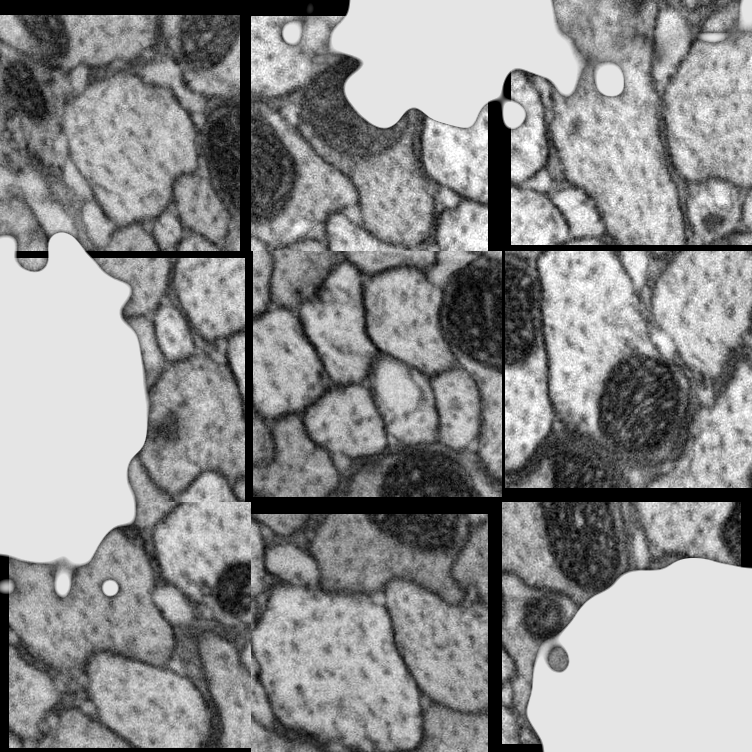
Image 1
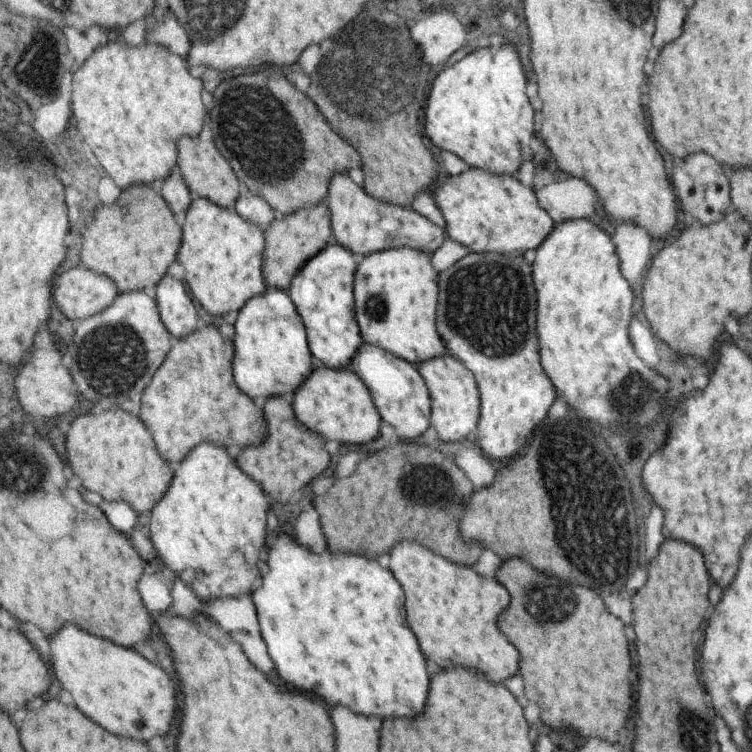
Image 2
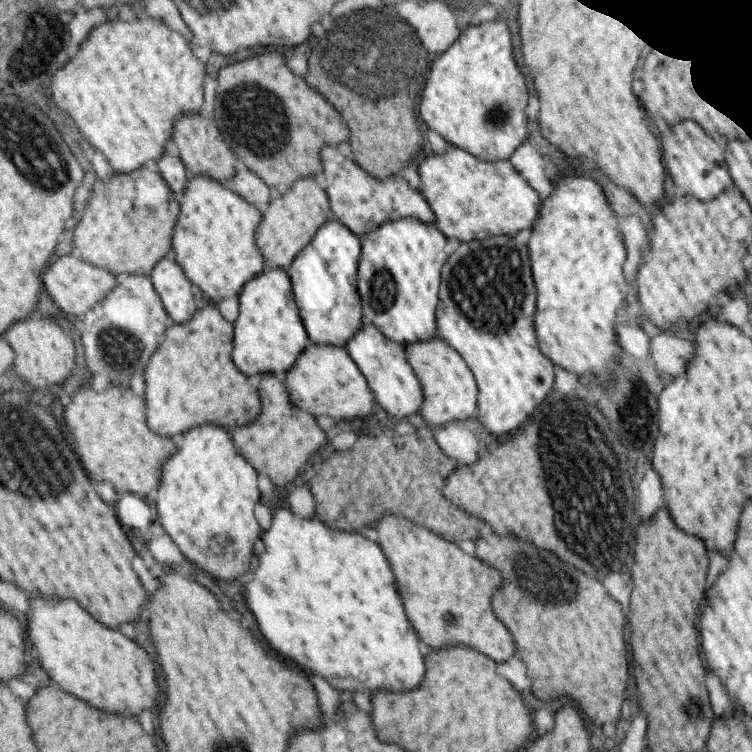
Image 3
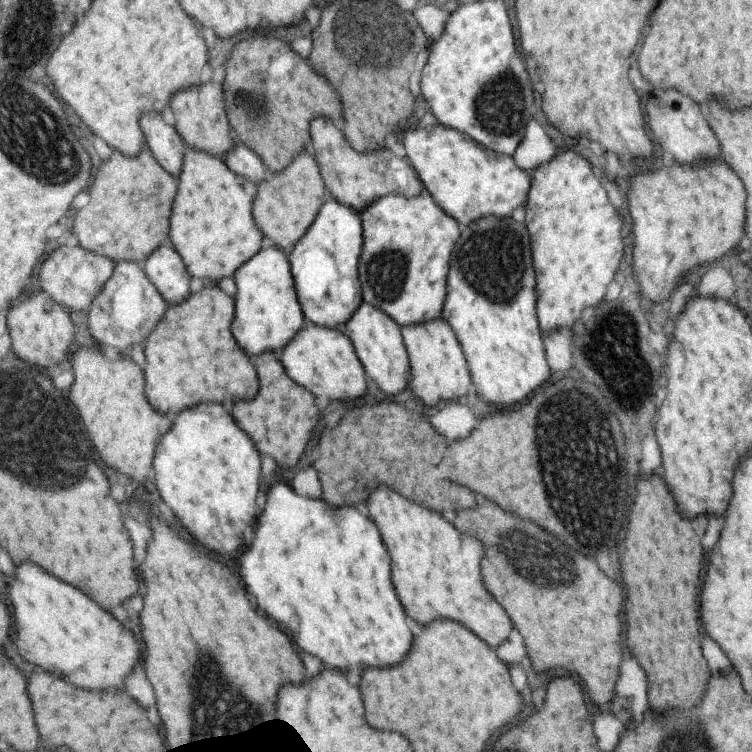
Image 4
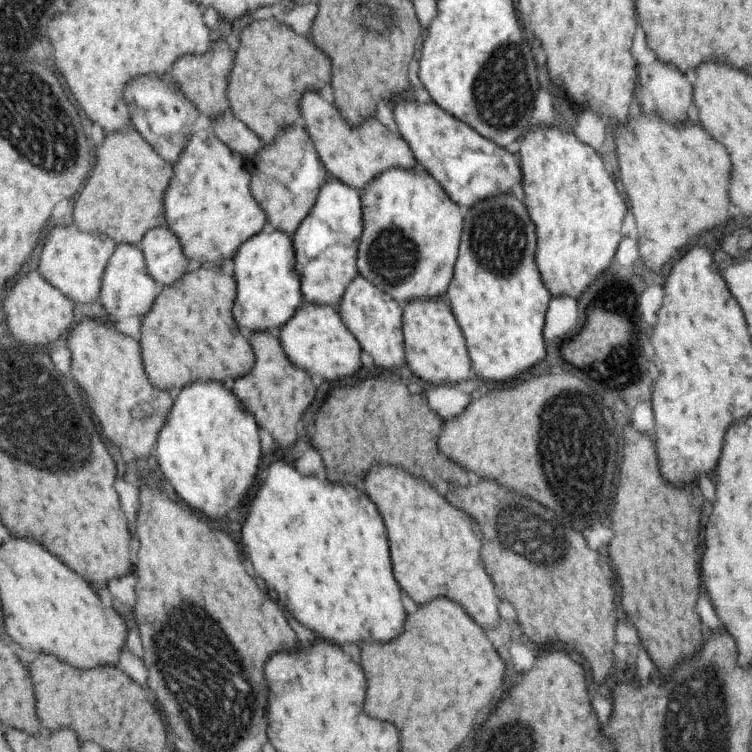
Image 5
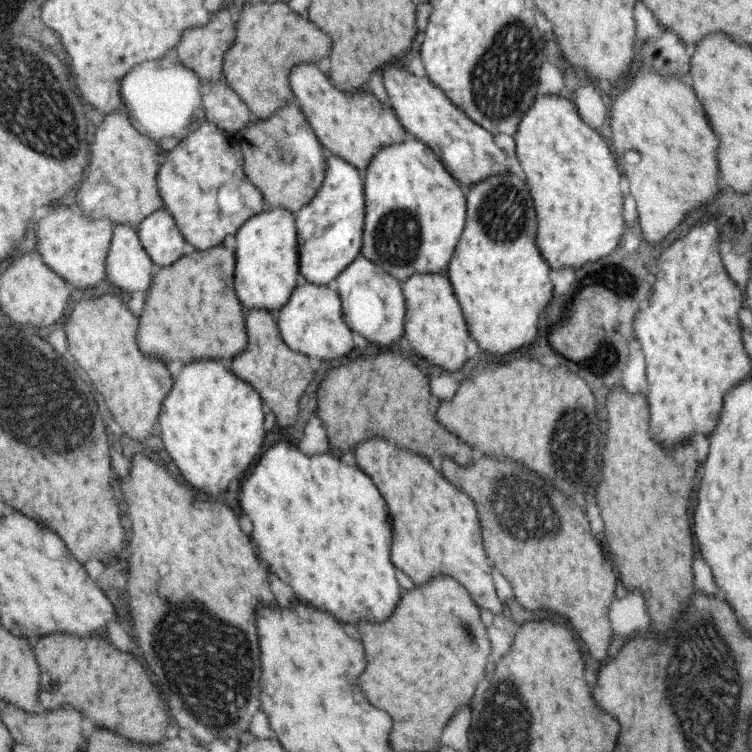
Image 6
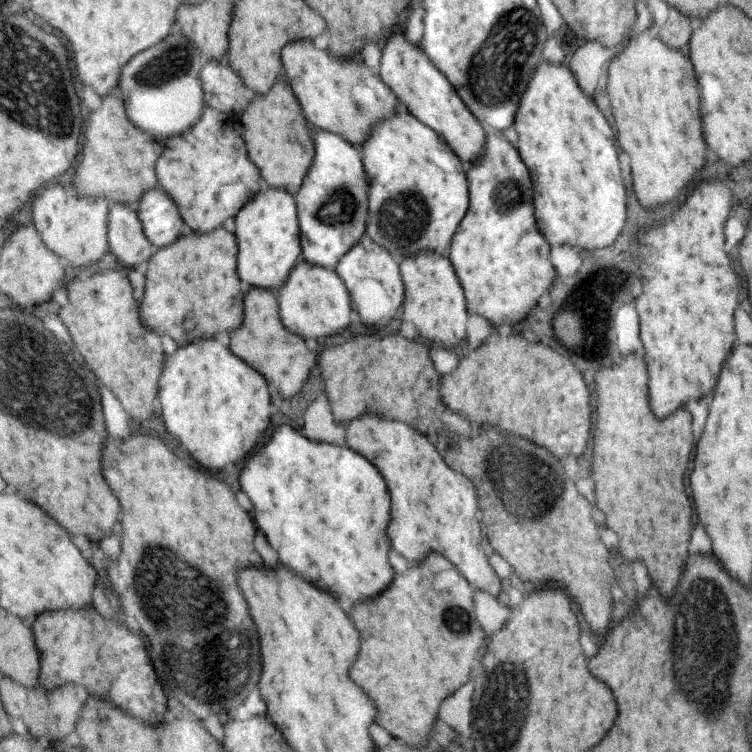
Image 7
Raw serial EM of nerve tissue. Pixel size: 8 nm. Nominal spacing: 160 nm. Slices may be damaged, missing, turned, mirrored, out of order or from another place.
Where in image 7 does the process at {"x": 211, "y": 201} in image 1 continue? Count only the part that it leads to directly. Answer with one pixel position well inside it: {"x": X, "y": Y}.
{"x": 208, "y": 25}

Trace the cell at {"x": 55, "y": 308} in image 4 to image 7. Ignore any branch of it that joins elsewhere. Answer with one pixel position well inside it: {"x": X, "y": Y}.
{"x": 27, "y": 270}

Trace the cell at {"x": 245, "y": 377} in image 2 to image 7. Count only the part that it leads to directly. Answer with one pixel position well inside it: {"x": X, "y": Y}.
{"x": 270, "y": 233}

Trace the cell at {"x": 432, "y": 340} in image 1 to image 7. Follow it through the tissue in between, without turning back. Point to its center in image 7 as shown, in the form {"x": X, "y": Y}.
{"x": 417, "y": 194}

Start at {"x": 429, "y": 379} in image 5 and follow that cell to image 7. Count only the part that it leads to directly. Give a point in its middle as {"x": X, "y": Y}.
{"x": 433, "y": 302}

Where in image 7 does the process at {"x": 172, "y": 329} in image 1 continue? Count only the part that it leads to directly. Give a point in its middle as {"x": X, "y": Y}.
{"x": 164, "y": 226}

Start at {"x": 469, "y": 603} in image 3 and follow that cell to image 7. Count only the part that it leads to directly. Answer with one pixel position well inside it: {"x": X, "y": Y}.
{"x": 433, "y": 509}

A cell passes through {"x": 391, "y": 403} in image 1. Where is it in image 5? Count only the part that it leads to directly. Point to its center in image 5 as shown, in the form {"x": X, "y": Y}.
{"x": 376, "y": 320}

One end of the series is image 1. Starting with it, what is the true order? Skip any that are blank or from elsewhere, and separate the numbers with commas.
1, 2, 3, 4, 5, 6, 7

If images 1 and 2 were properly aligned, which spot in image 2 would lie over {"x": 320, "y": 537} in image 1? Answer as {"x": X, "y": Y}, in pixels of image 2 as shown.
{"x": 334, "y": 525}

